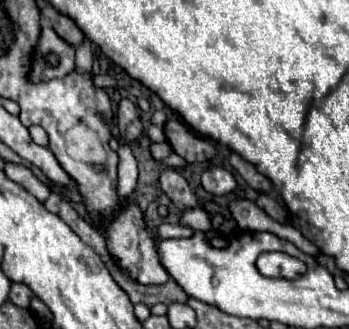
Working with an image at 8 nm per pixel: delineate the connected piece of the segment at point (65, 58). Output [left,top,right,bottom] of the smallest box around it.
[31,25,75,81]

